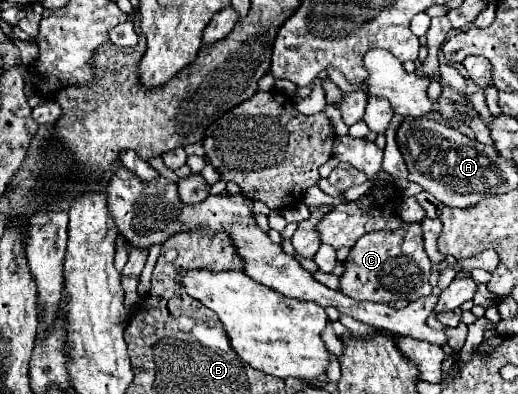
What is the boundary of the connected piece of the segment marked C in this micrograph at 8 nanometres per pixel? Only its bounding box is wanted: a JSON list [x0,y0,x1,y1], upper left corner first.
[340,222,432,302]

